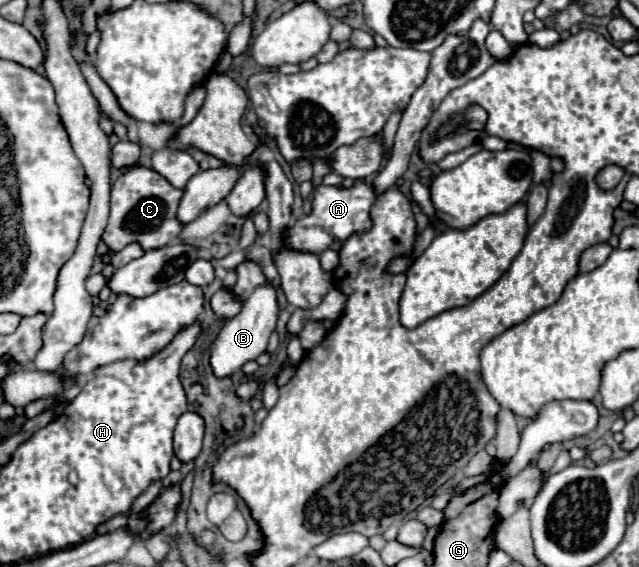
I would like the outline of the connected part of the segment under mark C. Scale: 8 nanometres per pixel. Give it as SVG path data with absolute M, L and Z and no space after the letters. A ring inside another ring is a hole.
M131 167L111 185L111 213L103 231L103 241L111 251L121 251L129 243L139 243L143 251L165 247L173 241L183 225L177 221L175 211L183 197L181 189L175 189L165 177L149 167Z

